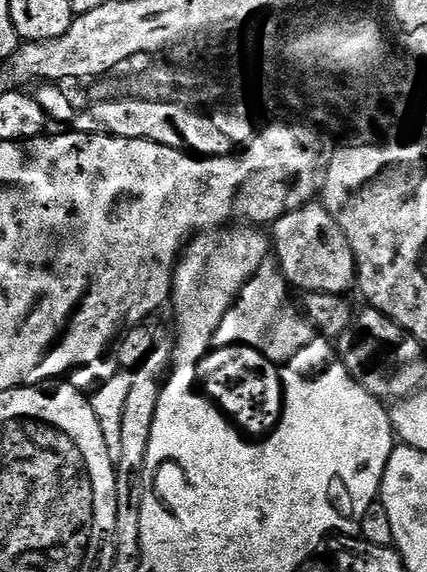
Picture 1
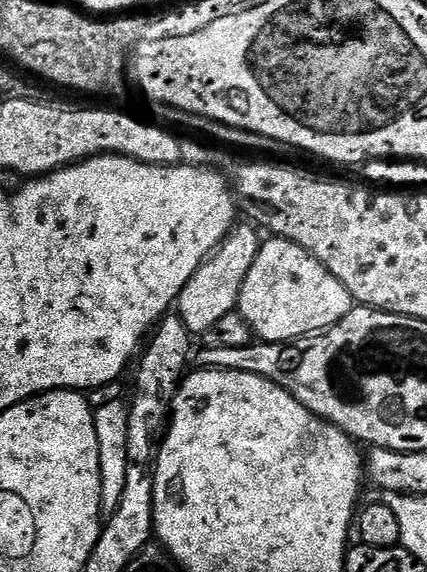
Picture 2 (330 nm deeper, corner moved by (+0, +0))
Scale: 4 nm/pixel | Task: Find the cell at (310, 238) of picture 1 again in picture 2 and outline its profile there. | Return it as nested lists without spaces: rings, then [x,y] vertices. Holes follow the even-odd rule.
[[[268,238],[263,241],[254,258],[254,266],[250,266],[250,274],[246,274],[246,282],[242,282],[240,302],[238,310],[242,318],[252,328],[253,333],[265,344],[286,344],[289,340],[297,340],[303,336],[311,336],[321,332],[327,332],[338,321],[346,318],[346,314],[352,311],[354,301],[350,290],[318,262],[302,246],[298,246],[289,240]]]

